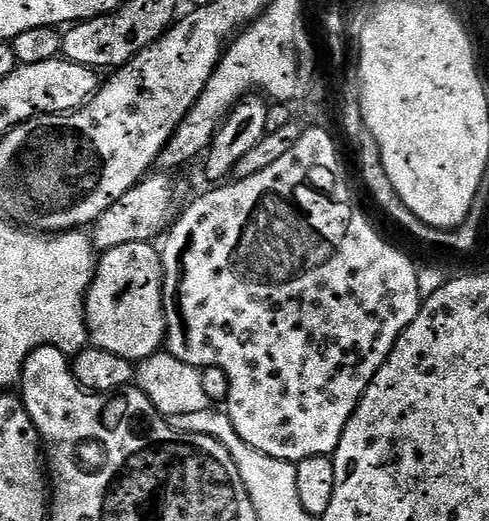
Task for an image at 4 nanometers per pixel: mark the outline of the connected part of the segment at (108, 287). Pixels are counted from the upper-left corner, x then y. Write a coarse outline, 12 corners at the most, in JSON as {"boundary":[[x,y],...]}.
{"boundary":[[151,242],[99,255],[91,345],[134,364],[161,353],[164,265]]}

